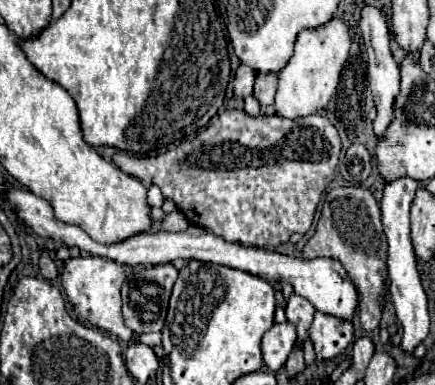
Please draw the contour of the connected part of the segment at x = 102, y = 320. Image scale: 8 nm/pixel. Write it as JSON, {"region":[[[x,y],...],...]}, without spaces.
{"region":[[[82,255],[78,259],[68,259],[64,263],[64,273],[62,273],[62,285],[64,291],[74,305],[76,313],[90,321],[94,327],[104,329],[112,335],[116,335],[122,341],[128,341],[132,337],[132,331],[124,325],[122,319],[122,301],[120,301],[120,287],[122,281],[126,279],[126,273],[116,261],[104,259],[104,257],[92,257],[92,255]]]}

